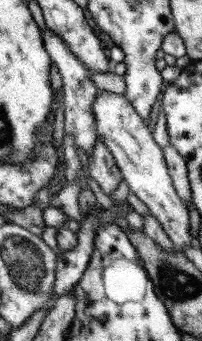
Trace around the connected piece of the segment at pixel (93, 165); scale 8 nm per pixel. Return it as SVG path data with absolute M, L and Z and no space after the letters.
M100 135L95 144L95 151L89 156L89 173L92 178L99 183L102 192L107 196L113 195L119 185L123 183L122 171L113 157L111 150L105 145Z

